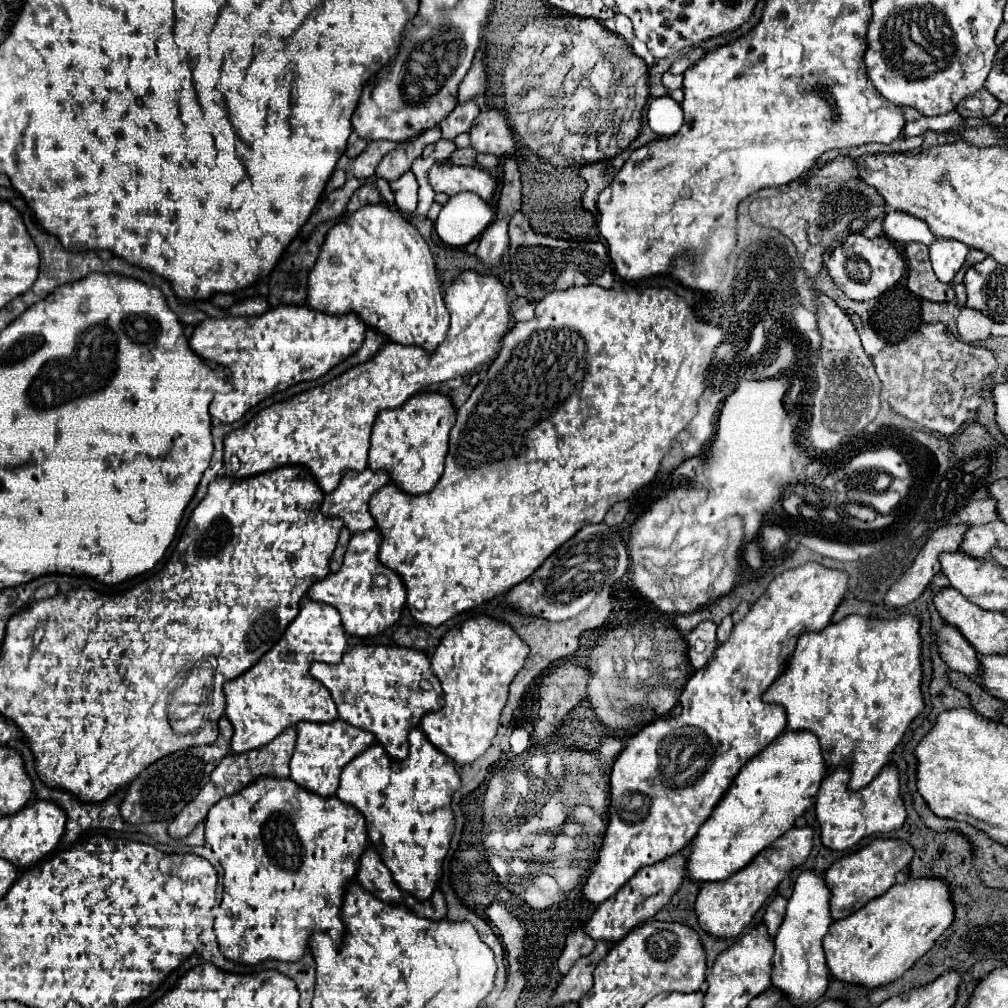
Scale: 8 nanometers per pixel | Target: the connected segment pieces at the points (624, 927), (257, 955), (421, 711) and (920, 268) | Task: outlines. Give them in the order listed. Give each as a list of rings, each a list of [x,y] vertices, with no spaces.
[[[682,852],[672,854],[652,866],[640,868],[612,898],[608,898],[596,908],[596,912],[586,924],[586,934],[594,940],[602,938],[606,942],[618,942],[632,928],[652,920],[654,914],[660,908],[664,908],[670,902],[670,898],[676,894],[676,890],[682,886],[684,876],[686,876],[686,856]]]
[[[260,776],[254,782],[250,782],[244,790],[218,800],[210,808],[210,812],[206,816],[206,842],[214,850],[218,862],[222,864],[222,870],[224,870],[224,876],[222,876],[224,892],[222,892],[222,902],[220,902],[220,908],[218,908],[218,916],[214,918],[214,930],[216,930],[220,950],[228,960],[234,960],[234,962],[240,962],[240,964],[258,964],[258,962],[272,960],[272,958],[274,960],[284,960],[284,962],[296,962],[296,960],[302,958],[304,948],[308,946],[308,936],[310,936],[312,930],[324,930],[336,942],[340,942],[342,932],[344,932],[344,924],[340,920],[342,896],[344,896],[344,890],[348,888],[348,882],[356,876],[356,862],[360,860],[360,854],[364,852],[364,846],[368,846],[364,816],[354,806],[344,804],[336,796],[320,796],[320,794],[308,792],[302,786],[298,786],[296,782],[292,782],[290,778]]]
[[[358,644],[342,656],[338,664],[312,662],[310,674],[318,678],[332,694],[338,716],[352,726],[372,732],[388,750],[390,758],[408,756],[408,732],[426,712],[442,706],[440,680],[430,668],[426,652],[402,646]]]
[[[908,242],[904,248],[904,258],[908,264],[908,276],[906,286],[910,292],[918,294],[920,298],[932,300],[932,302],[950,302],[954,300],[954,290],[950,284],[944,284],[936,278],[930,258],[928,258],[928,246],[920,242]]]

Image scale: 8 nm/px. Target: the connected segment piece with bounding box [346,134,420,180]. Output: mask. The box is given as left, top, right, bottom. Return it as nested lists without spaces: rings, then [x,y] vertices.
[[[416,134],[416,136],[412,136],[412,138],[404,140],[404,142],[392,142],[392,140],[390,140],[390,142],[388,142],[388,140],[370,142],[368,148],[366,148],[362,154],[358,154],[358,156],[352,158],[352,160],[348,160],[348,164],[346,164],[346,176],[358,178],[358,180],[364,180],[364,178],[372,176],[374,170],[376,170],[376,166],[380,164],[380,160],[382,160],[388,152],[392,152],[392,150],[396,150],[396,148],[400,148],[400,146],[406,146],[406,144],[410,144],[410,142],[414,142],[418,136],[420,136],[420,134]]]

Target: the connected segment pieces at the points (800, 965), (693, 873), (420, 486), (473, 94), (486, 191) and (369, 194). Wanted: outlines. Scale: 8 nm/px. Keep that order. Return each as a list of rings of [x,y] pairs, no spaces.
[[[804,870],[796,884],[794,892],[786,906],[784,922],[774,938],[774,958],[772,958],[772,986],[782,990],[794,1006],[812,1002],[820,998],[828,988],[828,966],[826,956],[822,950],[822,938],[828,932],[828,926],[832,924],[830,914],[830,898],[832,892],[828,890],[828,884],[822,876],[818,876],[814,870]]]
[[[808,730],[782,732],[768,748],[764,748],[760,754],[756,754],[756,758],[752,758],[740,768],[738,776],[728,788],[728,794],[724,794],[724,798],[718,802],[716,810],[712,812],[712,818],[704,822],[700,834],[696,834],[696,838],[692,840],[690,854],[688,854],[688,876],[700,882],[716,882],[742,870],[744,864],[752,862],[752,858],[758,852],[762,852],[778,836],[782,836],[788,828],[792,828],[796,818],[800,818],[810,806],[816,804],[816,794],[820,790],[820,782],[824,780],[826,772],[828,766],[822,756],[822,748],[816,734]]]
[[[422,392],[400,408],[382,410],[372,428],[368,466],[372,466],[372,470],[388,470],[392,482],[406,492],[422,494],[432,490],[444,472],[454,412],[450,398],[438,392]]]
[[[480,44],[472,68],[468,70],[468,74],[464,76],[464,80],[462,80],[460,86],[458,86],[456,102],[458,102],[458,104],[460,104],[460,102],[468,102],[468,100],[474,100],[474,98],[478,98],[478,96],[484,98],[486,92],[488,92],[488,80],[486,80],[484,44]]]
[[[448,160],[434,162],[434,166],[428,170],[428,184],[436,192],[444,192],[448,196],[460,194],[460,192],[476,192],[484,200],[490,200],[494,192],[494,178],[478,168],[478,166],[456,166]]]
[[[376,184],[360,186],[360,188],[354,192],[354,196],[352,196],[352,200],[350,200],[350,204],[348,204],[348,208],[344,210],[342,216],[346,216],[346,214],[358,210],[358,208],[364,206],[364,204],[378,204],[378,202],[382,202],[382,196],[380,196]]]

